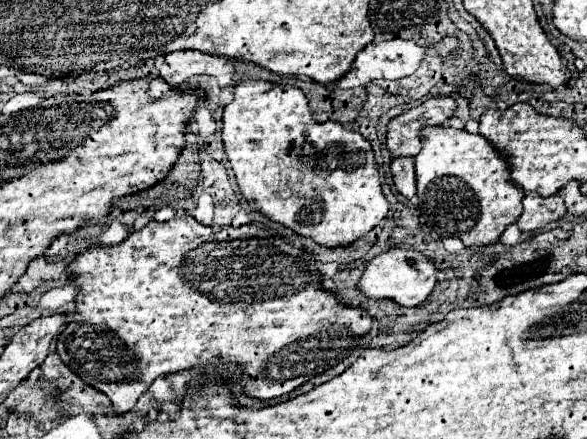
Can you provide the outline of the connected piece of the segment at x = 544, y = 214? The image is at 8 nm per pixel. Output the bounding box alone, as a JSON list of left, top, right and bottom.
[518,193,566,231]

